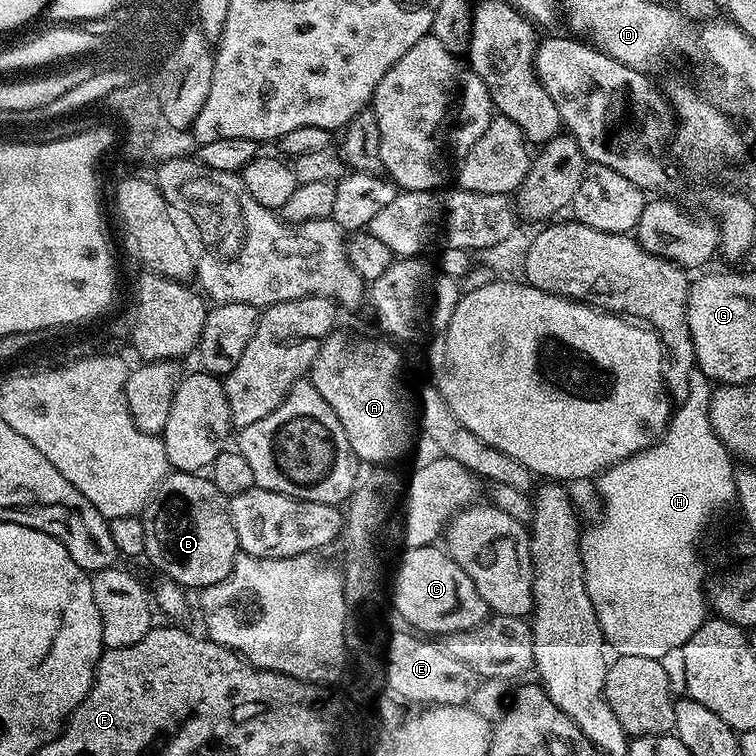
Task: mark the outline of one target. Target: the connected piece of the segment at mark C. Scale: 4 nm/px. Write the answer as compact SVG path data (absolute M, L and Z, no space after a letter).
M427 544L417 548L404 548L401 553L396 573L392 576L392 604L396 607L397 614L408 623L405 625L409 629L443 638L452 632L470 630L484 623L490 612L488 603L484 601L482 594L478 594L478 586L474 586L470 574L466 574L466 570L462 570L462 566L458 566L458 562L454 562L443 547Z

